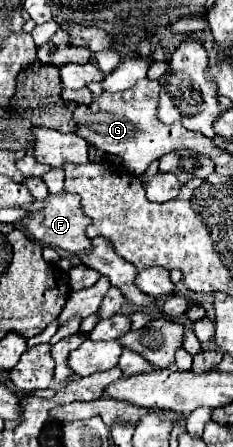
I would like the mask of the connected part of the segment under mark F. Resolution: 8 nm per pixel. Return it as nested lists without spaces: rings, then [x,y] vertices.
[[[69,192],[57,194],[57,196],[49,194],[45,210],[31,212],[19,224],[27,230],[27,234],[33,240],[37,240],[37,242],[41,242],[45,246],[61,248],[61,250],[67,250],[71,254],[83,254],[87,250],[91,250],[91,240],[85,234],[87,226],[91,224],[91,218],[87,218],[87,216],[81,214],[81,204],[79,204],[79,196],[77,194],[69,194]]]

